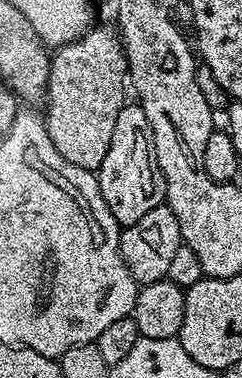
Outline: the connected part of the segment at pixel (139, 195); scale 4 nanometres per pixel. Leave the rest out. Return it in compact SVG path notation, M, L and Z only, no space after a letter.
M127 102L116 118L116 127L112 130L112 142L108 142L108 154L96 170L100 194L112 210L119 226L140 222L148 210L156 210L166 199L166 179L156 162L156 150L152 138L152 126L148 126L148 117L141 104Z

